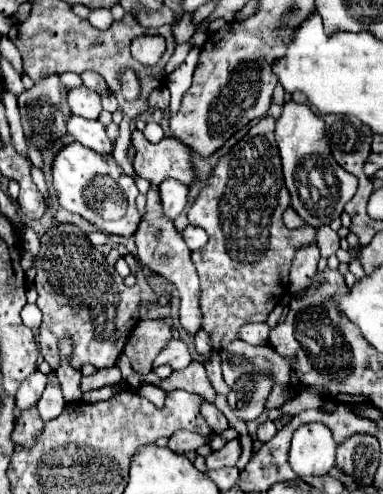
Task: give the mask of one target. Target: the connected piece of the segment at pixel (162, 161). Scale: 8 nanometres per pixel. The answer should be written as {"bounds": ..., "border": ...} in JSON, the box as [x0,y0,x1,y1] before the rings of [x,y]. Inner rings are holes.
{"bounds":[132,131,194,185],"border":[[[132,131],[132,145],[136,149],[134,169],[140,177],[158,185],[162,179],[178,179],[184,185],[190,185],[194,179],[194,171],[190,167],[188,149],[176,139],[162,139],[152,145],[142,131]]]}

